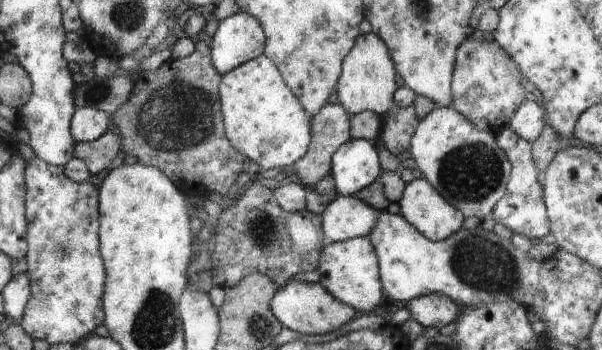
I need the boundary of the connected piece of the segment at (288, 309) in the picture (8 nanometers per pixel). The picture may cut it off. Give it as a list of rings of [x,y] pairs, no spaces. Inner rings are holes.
[[[293,280],[278,288],[278,294],[271,300],[271,311],[278,317],[284,328],[305,334],[326,334],[350,322],[356,312],[349,304],[340,301],[320,282]]]

